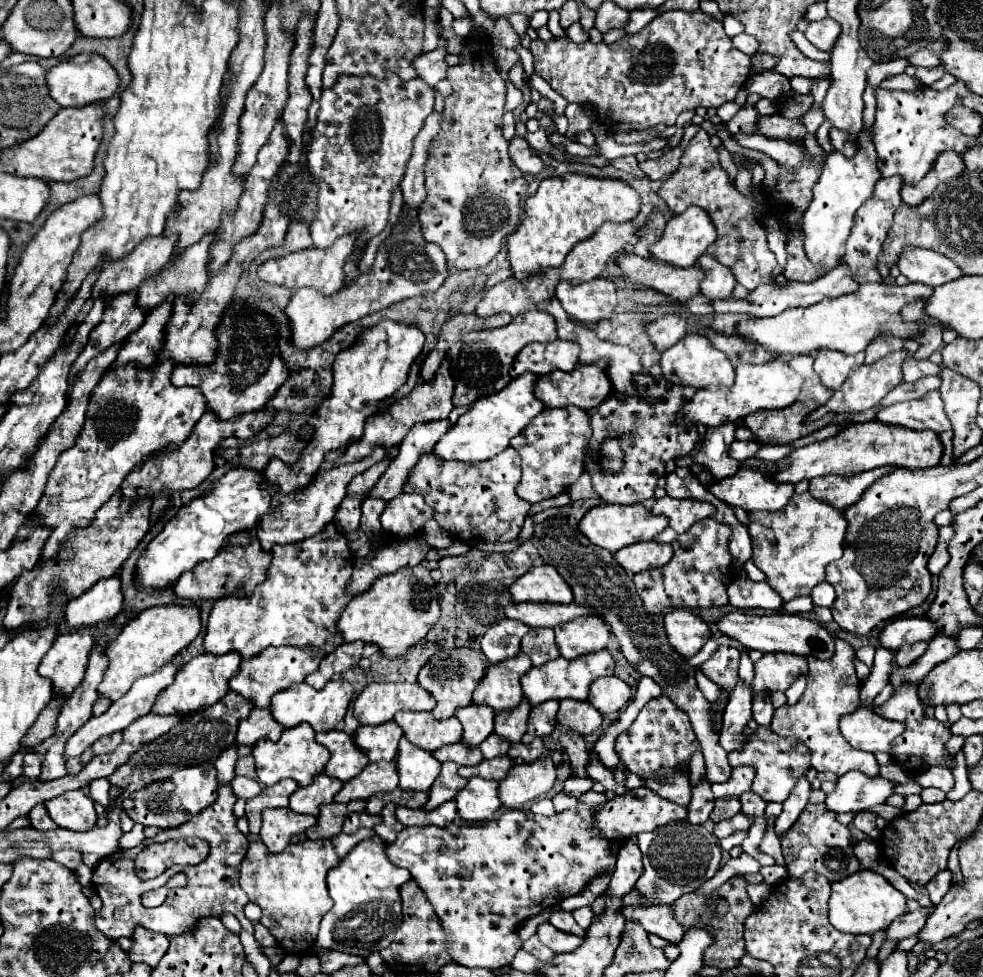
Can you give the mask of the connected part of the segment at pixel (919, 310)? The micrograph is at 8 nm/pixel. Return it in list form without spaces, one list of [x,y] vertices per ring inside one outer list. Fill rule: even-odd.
[[[919,300],[915,304],[905,306],[903,308],[903,318],[905,320],[923,320],[923,318],[927,318],[927,314],[925,314],[925,302]]]

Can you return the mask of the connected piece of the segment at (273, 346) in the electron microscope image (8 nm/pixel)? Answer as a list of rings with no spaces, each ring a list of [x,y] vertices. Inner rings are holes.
[[[233,298],[229,308],[225,308],[221,326],[217,326],[219,350],[213,366],[175,366],[171,382],[179,386],[179,378],[187,378],[187,384],[199,386],[209,410],[221,420],[259,410],[289,376],[289,368],[277,348],[277,336],[275,322],[261,308]]]

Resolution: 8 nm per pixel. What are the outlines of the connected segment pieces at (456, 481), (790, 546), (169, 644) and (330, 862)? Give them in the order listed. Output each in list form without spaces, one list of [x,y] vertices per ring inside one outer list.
[[[509,446],[509,450],[503,450],[497,454],[497,458],[491,458],[489,462],[441,462],[437,454],[429,452],[425,458],[419,458],[417,466],[413,466],[413,474],[409,474],[409,482],[405,482],[403,492],[415,492],[425,498],[425,502],[433,508],[433,518],[437,524],[447,530],[451,536],[463,542],[471,540],[489,540],[489,542],[511,542],[519,536],[519,530],[523,526],[523,520],[531,508],[529,502],[521,500],[515,494],[515,486],[521,478],[521,458],[515,448]]]
[[[803,492],[795,494],[789,504],[777,512],[749,512],[747,530],[753,540],[753,564],[761,572],[765,572],[771,588],[777,590],[785,602],[789,602],[797,596],[809,596],[811,590],[825,580],[827,564],[843,556],[843,538],[847,522],[841,510],[833,510],[833,506],[825,506],[823,502],[817,502],[817,498],[813,498],[809,492]]]
[[[165,604],[139,612],[135,618],[127,622],[121,634],[107,646],[109,668],[103,676],[103,682],[99,684],[99,694],[109,696],[111,700],[119,700],[125,692],[129,692],[129,688],[137,678],[149,676],[155,670],[159,670],[183,648],[187,648],[199,636],[199,632],[201,632],[201,606],[197,604],[189,606]]]
[[[329,838],[323,840],[303,840],[299,844],[289,844],[283,852],[273,854],[267,846],[257,840],[249,844],[247,856],[241,864],[241,888],[261,908],[261,924],[277,938],[279,948],[287,954],[307,954],[315,946],[321,918],[333,908],[333,900],[327,892],[325,876],[341,860],[333,850]]]

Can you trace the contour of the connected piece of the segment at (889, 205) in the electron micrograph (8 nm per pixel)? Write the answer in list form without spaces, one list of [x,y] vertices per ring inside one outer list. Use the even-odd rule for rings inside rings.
[[[891,176],[891,178],[881,178],[873,190],[873,196],[859,208],[857,212],[857,220],[855,226],[851,230],[851,236],[847,240],[847,254],[845,254],[845,262],[851,268],[851,274],[855,276],[855,280],[859,284],[865,282],[881,282],[883,278],[877,274],[877,256],[881,254],[881,244],[889,232],[889,226],[893,224],[893,212],[899,208],[901,204],[901,178]]]

